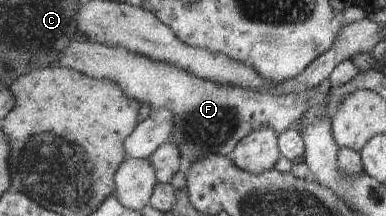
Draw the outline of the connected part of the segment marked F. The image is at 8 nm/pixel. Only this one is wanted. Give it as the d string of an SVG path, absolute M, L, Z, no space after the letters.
M72 42L56 58L56 65L68 70L76 70L94 79L114 82L126 98L138 104L149 106L150 114L156 110L172 112L172 132L170 143L176 146L185 167L192 162L210 156L231 157L238 142L260 128L270 128L280 134L302 117L308 110L308 94L291 93L287 96L261 94L250 89L218 85L210 80L190 74L170 62L158 62L126 50L126 46L106 46L98 42Z

